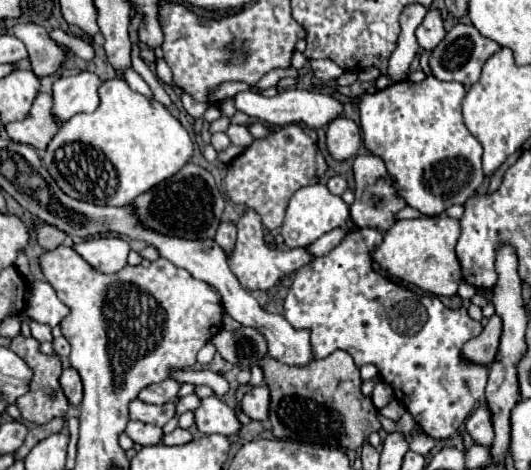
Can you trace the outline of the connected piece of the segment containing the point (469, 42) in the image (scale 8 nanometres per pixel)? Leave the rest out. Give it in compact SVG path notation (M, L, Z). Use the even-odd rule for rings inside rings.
M457 23L447 35L445 39L431 51L429 57L429 67L431 67L431 75L441 79L441 81L459 81L461 85L465 85L467 89L479 79L481 75L481 67L483 63L501 49L499 43L495 43L493 39L483 37L473 25L465 25L465 23Z

